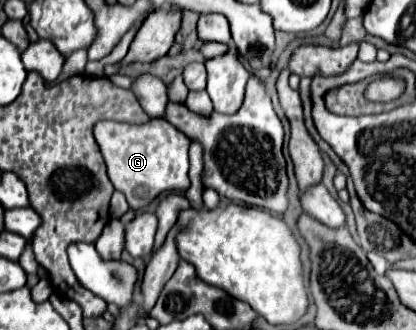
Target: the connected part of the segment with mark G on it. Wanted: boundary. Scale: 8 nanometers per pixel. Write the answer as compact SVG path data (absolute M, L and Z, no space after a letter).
M151 119L145 125L99 121L93 133L113 187L127 197L131 209L147 207L161 193L185 193L189 189L189 139L167 119Z

